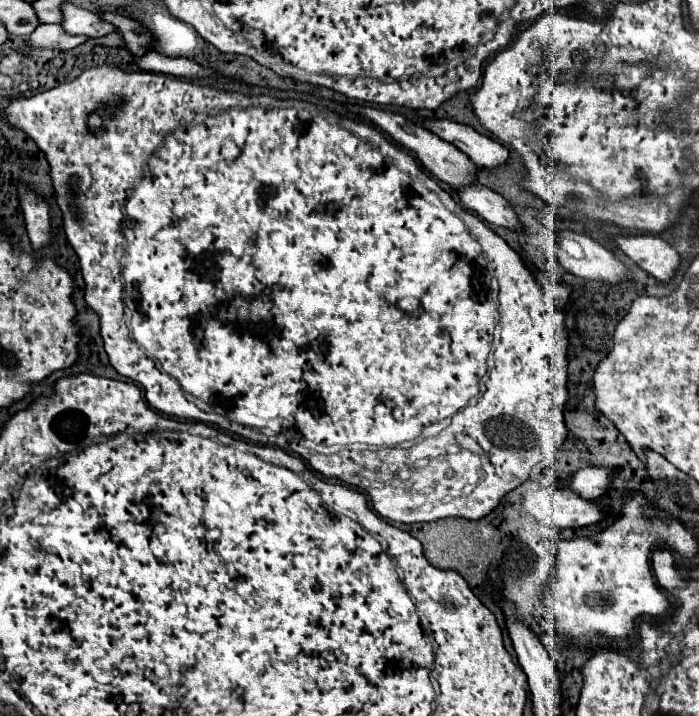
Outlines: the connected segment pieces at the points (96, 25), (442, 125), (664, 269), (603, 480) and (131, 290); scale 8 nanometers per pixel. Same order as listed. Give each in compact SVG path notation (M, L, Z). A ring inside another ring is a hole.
M71 2L63 4L63 28L67 28L67 32L71 32L71 34L85 34L91 38L117 32L117 28L113 24L105 22L99 14L79 8Z
M429 118L421 122L423 128L437 134L445 142L459 148L463 154L467 154L477 166L481 168L495 168L499 164L505 164L509 160L507 148L503 148L499 142L491 140L489 136L479 134L471 126L447 120L447 118Z
M617 236L617 244L639 268L649 272L659 282L669 282L681 264L677 250L659 236Z
M583 468L573 474L569 488L583 498L599 498L611 488L611 474L603 468Z
M103 64L103 66L85 68L73 82L63 82L63 84L59 84L59 86L47 90L47 92L41 92L41 94L37 94L37 96L33 96L33 98L17 98L17 100L13 100L13 102L9 104L9 108L5 110L5 114L7 114L7 120L9 120L15 128L27 132L27 134L37 142L37 146L43 150L43 154L45 154L45 158L47 158L47 162L49 162L49 174L51 174L51 178L53 178L53 188L55 188L55 192L57 192L57 202L59 202L59 206L61 206L61 210L63 210L65 234L67 234L71 246L75 248L75 252L79 254L79 260L81 260L81 270L83 270L83 278L85 278L85 284L87 284L87 286L85 286L85 302L87 302L89 308L93 308L93 310L99 314L99 318L101 318L101 336L103 336L105 350L107 350L107 356L109 356L109 360L111 360L111 366L113 366L121 376L133 380L133 382L139 382L139 384L145 388L147 402L149 402L155 410L159 410L159 412L163 412L163 414L167 414L167 416L181 418L181 420L183 420L183 418L185 418L185 420L189 420L189 418L191 418L191 420L201 420L201 422L205 422L205 424L225 428L227 432L235 432L235 434L239 434L239 436L243 436L243 438L247 438L247 440L251 440L251 442L269 444L269 446L273 446L273 436L283 438L281 434L284 434L288 440L283 438L283 442L281 442L281 448L283 448L283 450L293 452L293 454L305 458L305 460L311 464L311 468L313 468L315 472L321 472L325 478L341 480L341 482L347 484L347 486L353 486L353 488L359 488L359 490L367 492L367 494L373 498L375 510L377 510L383 518L389 518L389 520L393 520L393 522L403 522L403 524L433 522L433 520L449 518L449 516L459 516L459 518L467 518L467 520L479 520L479 518L487 516L489 512L493 512L493 510L501 504L501 500L503 500L505 494L509 494L509 492L515 490L517 486L521 486L521 484L529 478L529 472L531 472L537 464L551 466L551 464L557 460L557 452L559 452L559 448L563 446L563 442L567 440L567 428L565 428L565 422L563 422L563 413L567 402L567 340L569 340L569 336L567 336L563 312L561 312L555 304L549 304L549 306L545 304L545 300L543 300L543 296L545 296L545 294L543 294L543 288L537 284L537 280L533 278L533 274L525 268L521 256L511 250L511 246L505 246L503 240L489 229L474 213L462 208L453 200L452 195L441 188L435 178L427 176L427 174L419 168L419 164L417 164L417 160L415 160L413 156L411 156L411 160L409 160L409 154L407 154L407 152L403 152L403 150L399 150L397 146L393 146L391 142L387 142L387 138L385 138L381 132L377 132L375 126L363 124L363 122L355 122L355 120L351 120L351 118L343 118L343 116L335 114L335 112L328 107L315 106L308 102L280 100L266 93L245 95L240 92L220 91L211 88L211 86L207 86L207 84L195 82L195 80L175 78L175 76L165 76L165 74L153 74L153 72L123 70L123 68L117 66L117 64ZM109 102L113 102L113 108L115 108L115 110L105 118L103 128L101 128L99 132L93 132L93 134L91 134L91 130L89 130L89 114L91 114L91 112L105 110L105 108L109 106ZM101 144L107 144L107 152L111 152L111 156L123 156L123 158L105 158L105 160L103 160L103 174L101 174ZM71 176L77 176L77 178L79 178L75 186L73 186L73 182L71 182ZM119 224L121 224L121 234L123 234L125 240L127 240L127 244L125 244L125 254L123 254L123 236L119 236ZM483 250L487 252L487 256L491 256L491 262L495 264L495 276L499 278L499 312L497 312L497 302L495 302L493 286L491 286L491 282L493 282L493 266L491 266L491 262L489 262L487 258L483 258L483 254L485 254ZM147 358L151 358L151 360L153 360L163 372L167 372L169 376L163 376L163 372L159 372L159 368L155 368L155 364L151 364L151 360L147 360ZM483 376L487 377L487 384L486 382L484 383L485 386L487 386L487 390L482 392L483 396L480 396L481 398L479 398L479 402L477 402L475 406L465 408L472 397L480 394L479 380L481 380ZM221 416L227 416L227 420L235 420L235 423L231 426L221 426ZM265 430L275 432L275 434L273 434L273 436L265 436L265 434L262 434ZM425 438L431 438L431 440L420 442Z

